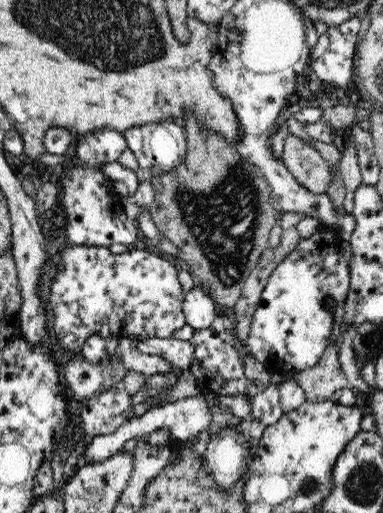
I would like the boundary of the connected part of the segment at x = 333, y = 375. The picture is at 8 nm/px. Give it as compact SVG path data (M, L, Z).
M336 333L329 335L326 351L322 354L318 365L312 369L300 371L292 377L302 387L306 400L310 402L328 400L335 391L346 388L348 385L346 373L338 358L341 341L336 340L334 335Z

